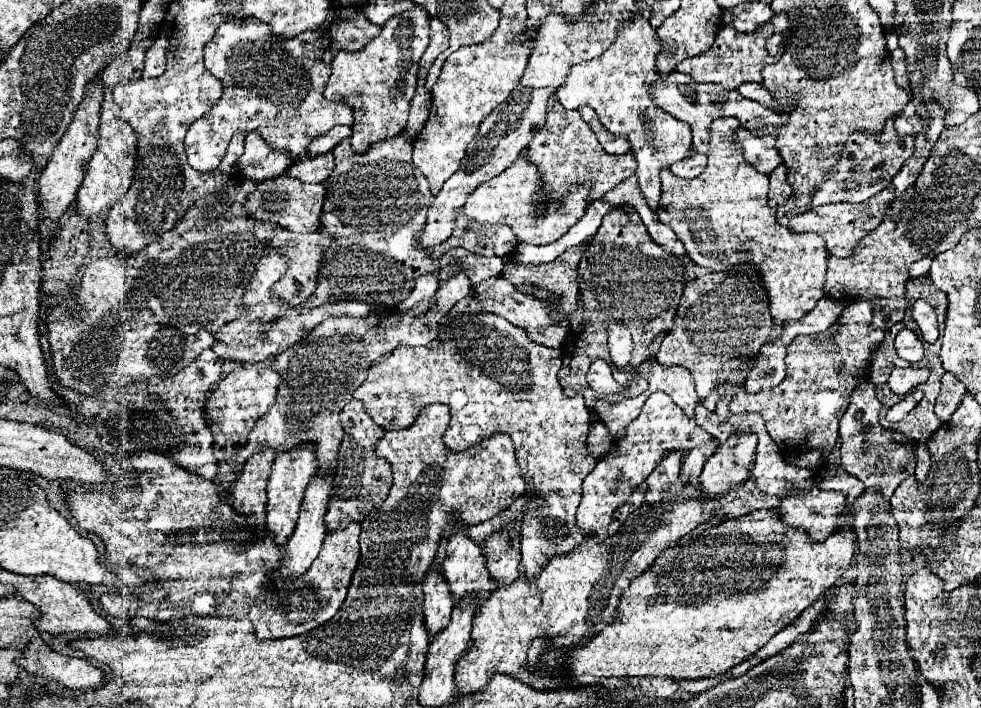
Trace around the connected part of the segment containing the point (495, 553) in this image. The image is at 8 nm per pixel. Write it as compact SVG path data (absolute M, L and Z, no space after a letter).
M513 527L487 537L483 555L487 559L487 571L491 579L495 579L495 587L499 587L499 583L513 583L519 577L519 533Z

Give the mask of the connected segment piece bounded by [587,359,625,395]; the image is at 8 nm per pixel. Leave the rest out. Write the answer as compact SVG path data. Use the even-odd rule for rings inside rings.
M597 359L597 361L591 365L591 369L589 369L589 373L587 373L587 381L589 381L589 387L591 387L593 391L601 393L601 395L623 393L623 389L625 389L623 385L619 385L619 383L613 379L611 367L609 367L605 361L601 361L601 359Z

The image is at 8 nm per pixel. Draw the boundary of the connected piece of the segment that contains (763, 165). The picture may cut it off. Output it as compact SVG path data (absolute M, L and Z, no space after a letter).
M739 129L735 139L743 145L743 155L745 159L761 173L769 175L775 167L779 167L783 163L783 157L779 155L777 147L775 147L775 137L767 135L767 137L755 137L751 135L747 129Z

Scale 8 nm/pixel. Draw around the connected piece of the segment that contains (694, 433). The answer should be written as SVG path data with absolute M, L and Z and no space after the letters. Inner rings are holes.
M653 393L643 409L641 415L629 425L623 439L615 439L609 453L597 463L595 471L589 473L583 481L583 501L577 509L577 525L587 533L595 535L595 531L601 537L607 537L607 527L613 521L613 513L627 503L635 487L639 487L647 475L659 465L663 455L671 451L689 453L691 449L711 441L713 437L703 431L695 419L689 419L681 407L677 407L671 397L663 393Z

